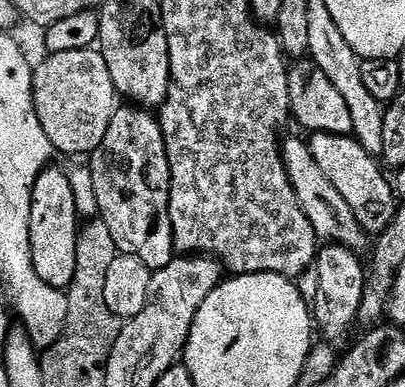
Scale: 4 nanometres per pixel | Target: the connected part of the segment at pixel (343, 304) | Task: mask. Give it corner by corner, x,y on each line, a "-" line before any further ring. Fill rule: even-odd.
326,244
318,251
317,258
314,259
313,269
316,272
316,277
320,279
320,285
316,291
316,300
312,303
312,322
318,330
323,334
323,339
334,340
330,338
342,338
346,334
346,329
350,325
355,325
358,319
358,312
362,297
364,296
364,288
366,287
366,275
368,273
367,267
364,265
355,251
348,249
346,246
337,244

